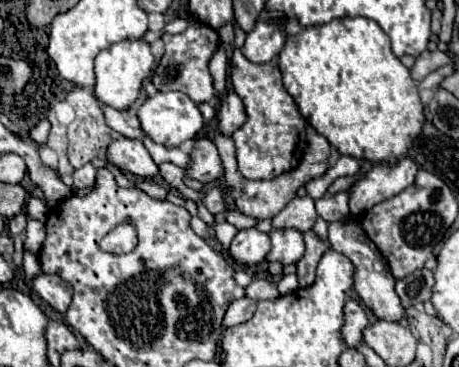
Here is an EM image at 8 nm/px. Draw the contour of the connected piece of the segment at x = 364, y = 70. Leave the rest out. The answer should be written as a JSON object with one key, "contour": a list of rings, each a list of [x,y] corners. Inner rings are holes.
{"contour":[[[345,17],[345,19],[333,19],[331,23],[325,23],[325,25],[305,27],[301,33],[297,33],[297,35],[293,35],[293,37],[287,37],[285,47],[283,47],[281,53],[279,53],[279,71],[281,71],[281,75],[283,75],[283,85],[285,85],[285,89],[289,91],[289,95],[291,95],[293,101],[295,101],[295,105],[299,107],[299,113],[313,125],[313,129],[315,129],[319,135],[325,135],[325,139],[327,139],[341,155],[349,155],[349,157],[363,159],[363,161],[369,161],[369,163],[389,163],[389,165],[395,165],[395,161],[399,161],[399,159],[411,149],[413,141],[421,135],[425,115],[423,115],[423,103],[421,103],[419,93],[417,93],[417,83],[411,79],[409,69],[393,55],[393,51],[391,51],[391,47],[389,47],[389,37],[387,37],[387,33],[385,33],[373,19],[367,19],[367,17]]]}

